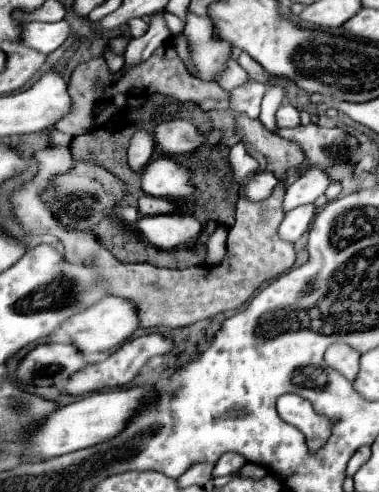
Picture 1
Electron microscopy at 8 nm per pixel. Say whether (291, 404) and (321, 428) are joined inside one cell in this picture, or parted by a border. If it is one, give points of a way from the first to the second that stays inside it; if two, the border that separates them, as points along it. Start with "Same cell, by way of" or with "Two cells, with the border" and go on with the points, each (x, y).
Same cell, by way of (317, 424)

